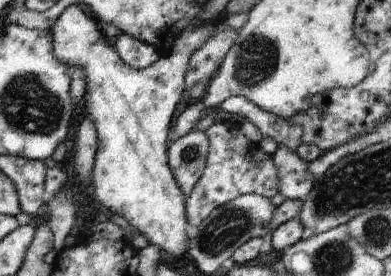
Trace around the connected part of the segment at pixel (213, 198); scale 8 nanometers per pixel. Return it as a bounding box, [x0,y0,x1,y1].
[185,122,279,226]

